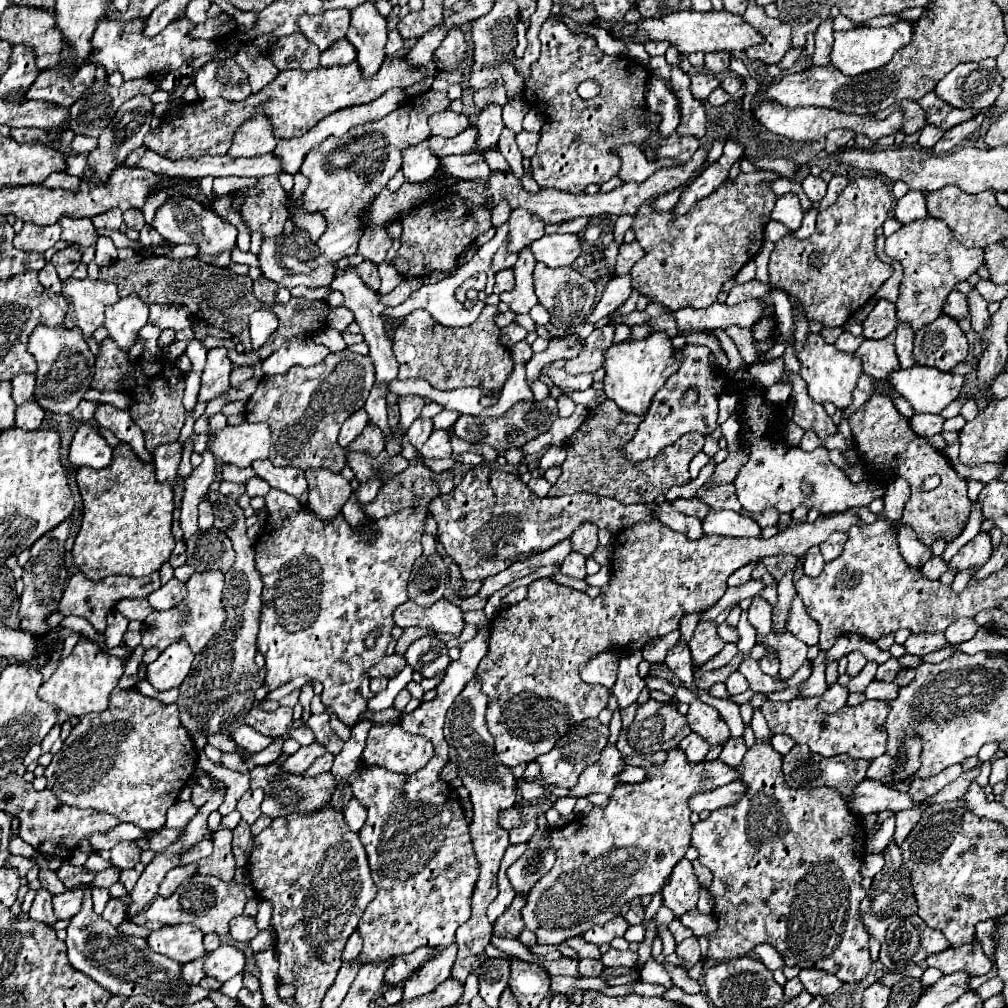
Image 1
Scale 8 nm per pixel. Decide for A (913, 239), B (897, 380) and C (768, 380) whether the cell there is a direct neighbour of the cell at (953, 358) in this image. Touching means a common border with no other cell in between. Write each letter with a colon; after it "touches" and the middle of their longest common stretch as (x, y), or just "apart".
A: touches (928, 324)
B: touches (933, 367)
C: apart

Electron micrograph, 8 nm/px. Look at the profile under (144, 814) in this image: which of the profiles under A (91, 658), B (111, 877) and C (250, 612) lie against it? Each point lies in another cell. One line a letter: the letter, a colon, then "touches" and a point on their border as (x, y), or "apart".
A: touches (105, 709)
B: apart
C: touches (179, 720)

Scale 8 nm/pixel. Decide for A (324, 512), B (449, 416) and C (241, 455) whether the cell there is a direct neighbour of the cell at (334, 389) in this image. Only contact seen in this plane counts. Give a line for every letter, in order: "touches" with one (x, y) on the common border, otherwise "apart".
A: touches (325, 468)
B: apart
C: touches (269, 430)

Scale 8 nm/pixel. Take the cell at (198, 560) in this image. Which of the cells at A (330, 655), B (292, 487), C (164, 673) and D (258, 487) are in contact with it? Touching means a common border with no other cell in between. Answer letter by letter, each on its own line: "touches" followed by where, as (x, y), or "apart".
A: apart
B: apart
C: apart
D: apart

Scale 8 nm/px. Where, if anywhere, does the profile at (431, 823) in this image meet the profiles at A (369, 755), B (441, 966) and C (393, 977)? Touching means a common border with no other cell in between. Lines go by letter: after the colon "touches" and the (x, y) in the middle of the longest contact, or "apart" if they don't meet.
A: touches (417, 769)
B: touches (446, 947)
C: touches (414, 950)

